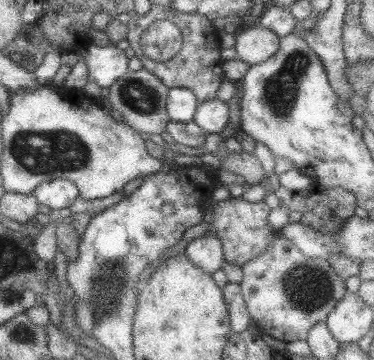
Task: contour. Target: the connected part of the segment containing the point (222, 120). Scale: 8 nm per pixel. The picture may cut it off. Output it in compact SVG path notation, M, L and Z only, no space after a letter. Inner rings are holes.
M218 97L198 104L194 123L209 134L220 135L230 125L230 106Z

